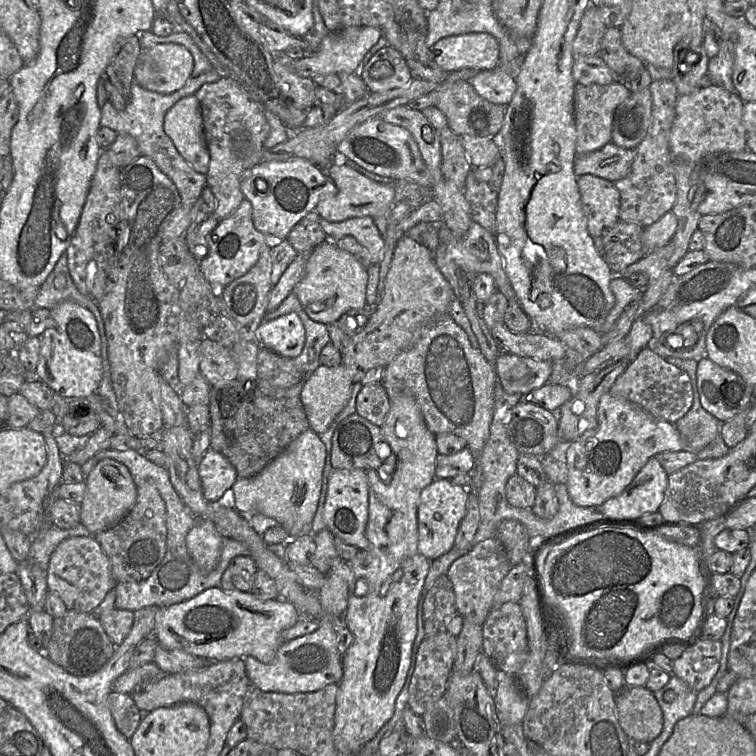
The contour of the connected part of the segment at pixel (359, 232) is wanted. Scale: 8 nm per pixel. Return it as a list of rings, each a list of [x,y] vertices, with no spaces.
[[[316,210],[306,214],[300,224],[319,223],[329,238],[342,239],[354,237],[362,244],[371,256],[372,264],[379,264],[384,258],[385,242],[373,217],[363,216],[350,218],[341,222],[330,222],[321,217]]]

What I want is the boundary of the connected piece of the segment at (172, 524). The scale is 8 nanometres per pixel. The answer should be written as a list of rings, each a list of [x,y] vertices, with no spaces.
[[[102,450],[81,466],[84,479],[88,477],[96,464],[104,459],[112,459],[125,465],[136,486],[147,481],[152,483],[162,497],[166,508],[166,552],[151,575],[140,582],[118,582],[115,586],[115,608],[136,612],[147,606],[169,607],[188,601],[201,592],[219,587],[223,573],[230,561],[239,555],[249,555],[247,547],[234,539],[223,539],[220,559],[217,566],[208,574],[202,574],[194,566],[186,547],[186,536],[197,523],[197,518],[188,510],[173,488],[167,469],[149,461],[135,450]]]

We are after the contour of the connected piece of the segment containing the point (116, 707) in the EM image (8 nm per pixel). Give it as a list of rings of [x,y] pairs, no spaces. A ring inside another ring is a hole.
[[[113,691],[108,697],[109,708],[117,729],[130,739],[144,714],[135,705],[131,695]]]

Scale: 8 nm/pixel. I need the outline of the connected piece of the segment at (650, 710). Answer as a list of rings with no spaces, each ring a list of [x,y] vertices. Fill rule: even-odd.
[[[625,687],[616,693],[620,726],[632,741],[651,743],[663,728],[663,713],[654,693],[646,687]]]

